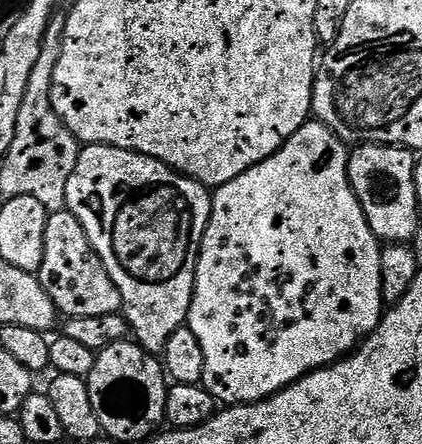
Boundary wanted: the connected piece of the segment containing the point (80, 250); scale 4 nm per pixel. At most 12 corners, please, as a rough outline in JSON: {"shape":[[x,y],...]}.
{"shape":[[53,211],[39,283],[60,316],[102,317],[121,293],[81,221]]}

